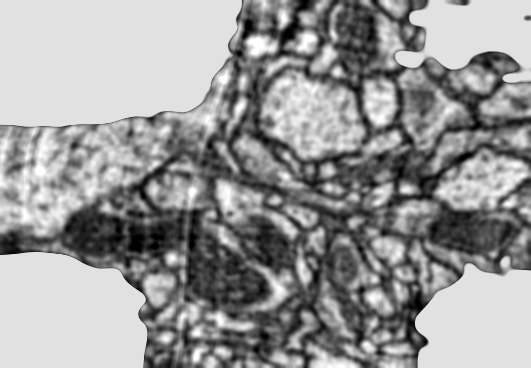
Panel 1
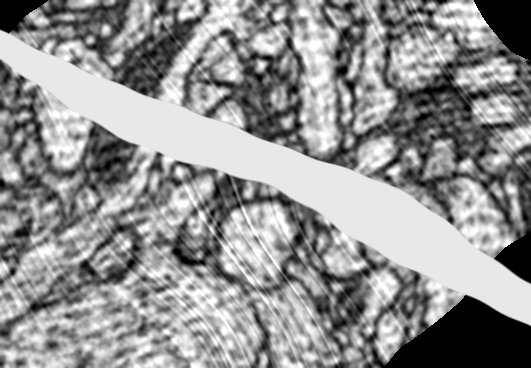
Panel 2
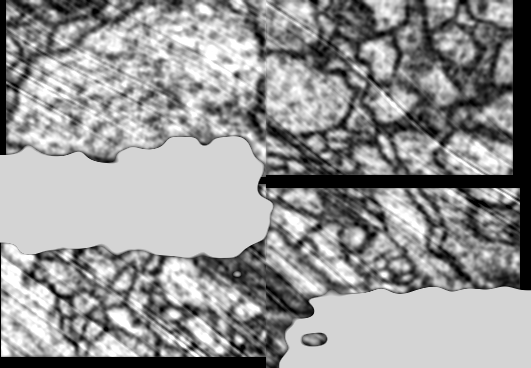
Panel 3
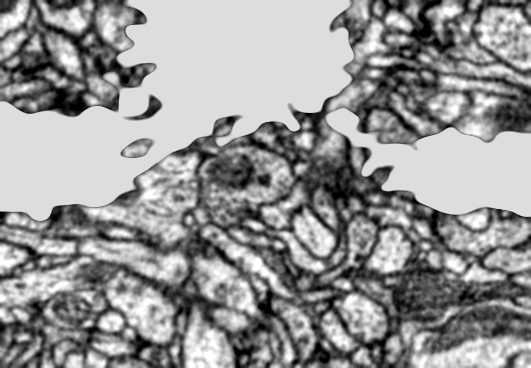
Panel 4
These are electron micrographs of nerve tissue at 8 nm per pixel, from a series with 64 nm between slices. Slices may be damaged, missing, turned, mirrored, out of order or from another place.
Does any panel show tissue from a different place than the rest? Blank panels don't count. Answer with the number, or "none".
4

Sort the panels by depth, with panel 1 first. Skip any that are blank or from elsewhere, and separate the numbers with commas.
1, 3, 2

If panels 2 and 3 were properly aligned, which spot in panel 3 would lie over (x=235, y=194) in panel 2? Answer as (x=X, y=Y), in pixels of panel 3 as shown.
(x=298, y=147)

